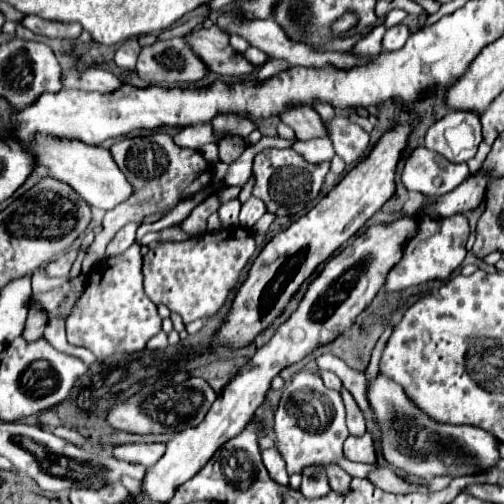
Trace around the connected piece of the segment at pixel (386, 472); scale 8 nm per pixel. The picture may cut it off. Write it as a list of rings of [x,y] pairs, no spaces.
[[[381,459],[377,461],[377,467],[367,473],[367,479],[373,485],[377,485],[379,489],[389,491],[389,493],[407,493],[407,491],[417,491],[419,489],[419,485],[409,485],[401,477],[397,477],[395,471]]]

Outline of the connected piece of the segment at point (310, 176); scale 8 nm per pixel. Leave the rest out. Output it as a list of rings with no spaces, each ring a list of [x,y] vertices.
[[[263,149],[253,159],[253,195],[267,205],[267,211],[285,217],[305,213],[317,199],[325,175],[329,171],[329,163],[307,163],[293,149]]]

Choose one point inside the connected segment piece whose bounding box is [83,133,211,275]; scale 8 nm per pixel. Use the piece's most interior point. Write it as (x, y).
(162, 175)

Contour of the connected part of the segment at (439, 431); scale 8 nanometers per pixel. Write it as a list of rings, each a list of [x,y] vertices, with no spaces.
[[[377,373],[377,377],[367,383],[367,401],[371,415],[381,431],[381,455],[405,479],[429,481],[437,475],[449,475],[453,479],[463,475],[477,475],[493,469],[501,459],[497,449],[499,441],[493,433],[471,425],[445,425],[431,421],[421,409],[413,405],[401,385],[381,373]]]

